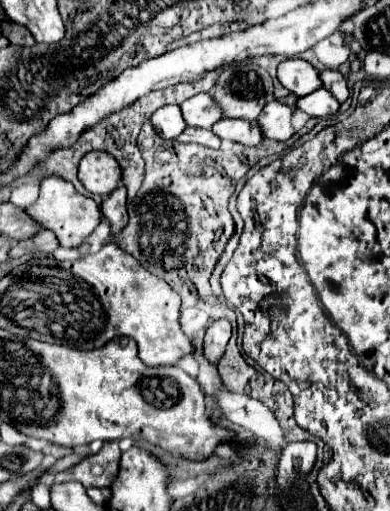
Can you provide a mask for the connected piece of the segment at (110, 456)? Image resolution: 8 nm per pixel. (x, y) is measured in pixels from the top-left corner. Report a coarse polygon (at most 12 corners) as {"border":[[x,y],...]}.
{"border":[[105,445],[75,467],[55,483],[79,481],[85,489],[107,487],[119,473],[121,449]]}

